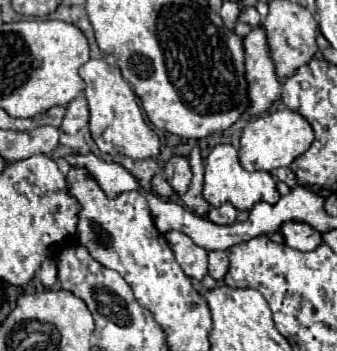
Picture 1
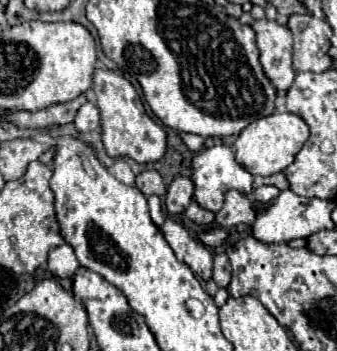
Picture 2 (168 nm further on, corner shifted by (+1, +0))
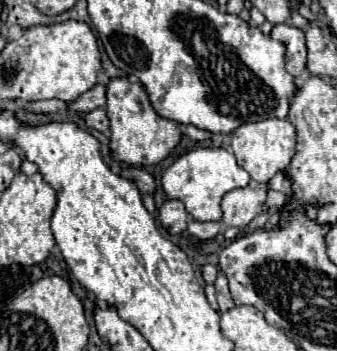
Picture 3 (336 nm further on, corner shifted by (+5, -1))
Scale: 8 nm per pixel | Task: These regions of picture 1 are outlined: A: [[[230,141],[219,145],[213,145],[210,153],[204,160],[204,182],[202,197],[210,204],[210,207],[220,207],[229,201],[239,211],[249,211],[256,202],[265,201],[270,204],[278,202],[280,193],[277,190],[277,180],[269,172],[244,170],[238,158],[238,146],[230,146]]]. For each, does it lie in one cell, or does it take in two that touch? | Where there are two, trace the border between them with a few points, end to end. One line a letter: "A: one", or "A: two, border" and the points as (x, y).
A: one

